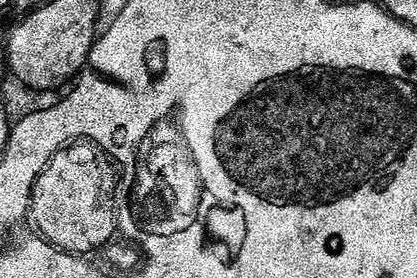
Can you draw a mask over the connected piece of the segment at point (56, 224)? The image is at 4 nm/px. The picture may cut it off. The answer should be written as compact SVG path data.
M72 143L63 147L51 158L35 182L31 191L29 216L41 234L39 236L55 249L76 256L87 256L89 252L104 249L116 235L117 193L117 170L109 156L92 143Z

